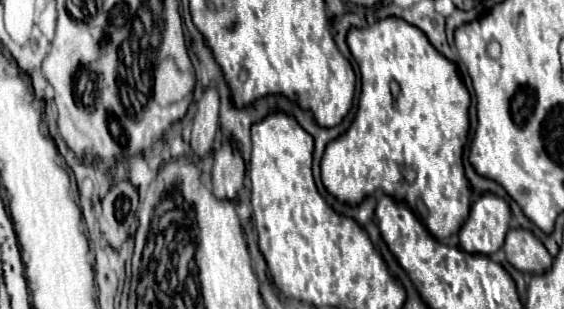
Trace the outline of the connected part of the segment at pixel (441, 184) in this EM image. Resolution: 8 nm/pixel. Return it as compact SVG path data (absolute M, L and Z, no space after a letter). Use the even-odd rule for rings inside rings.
M397 17L381 19L365 29L349 29L347 45L361 71L359 109L349 131L325 147L321 159L323 185L339 201L351 205L381 189L393 199L405 201L435 239L447 239L461 229L471 207L471 187L463 169L463 145L469 131L469 91L457 73L457 65L443 59L427 43L427 35L419 27L411 27L411 23ZM391 83L399 85L399 95L391 93Z

